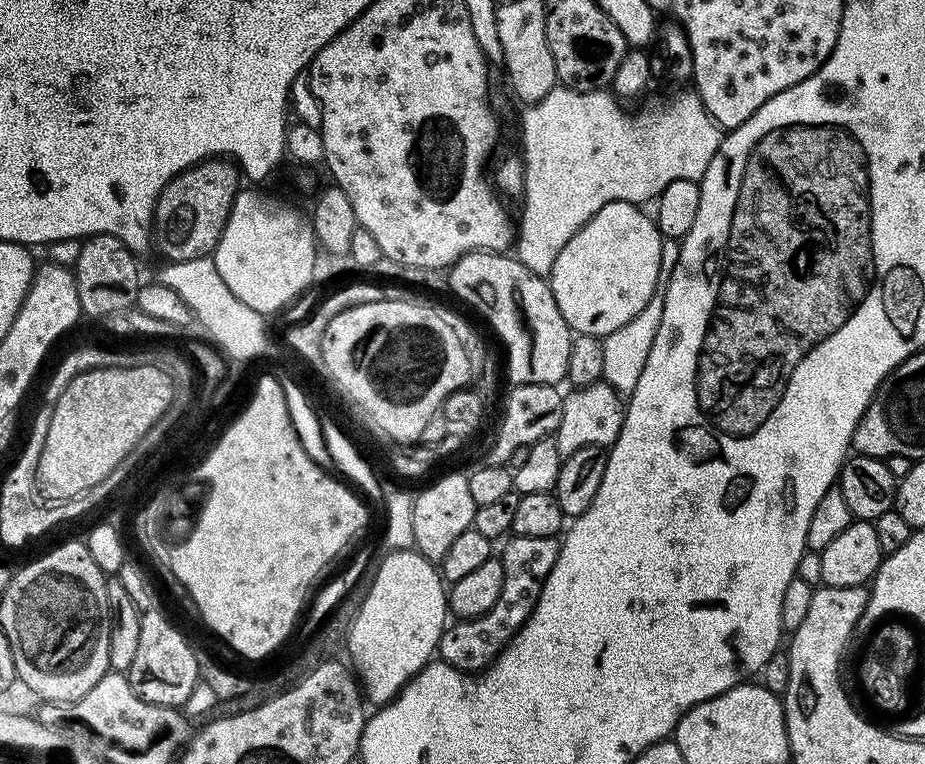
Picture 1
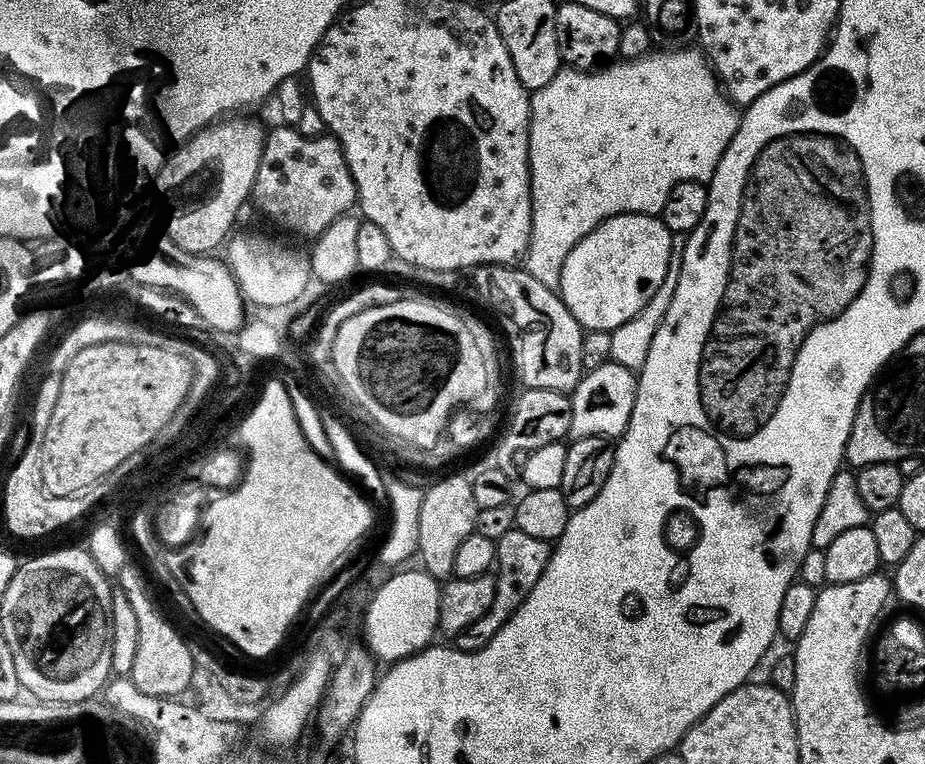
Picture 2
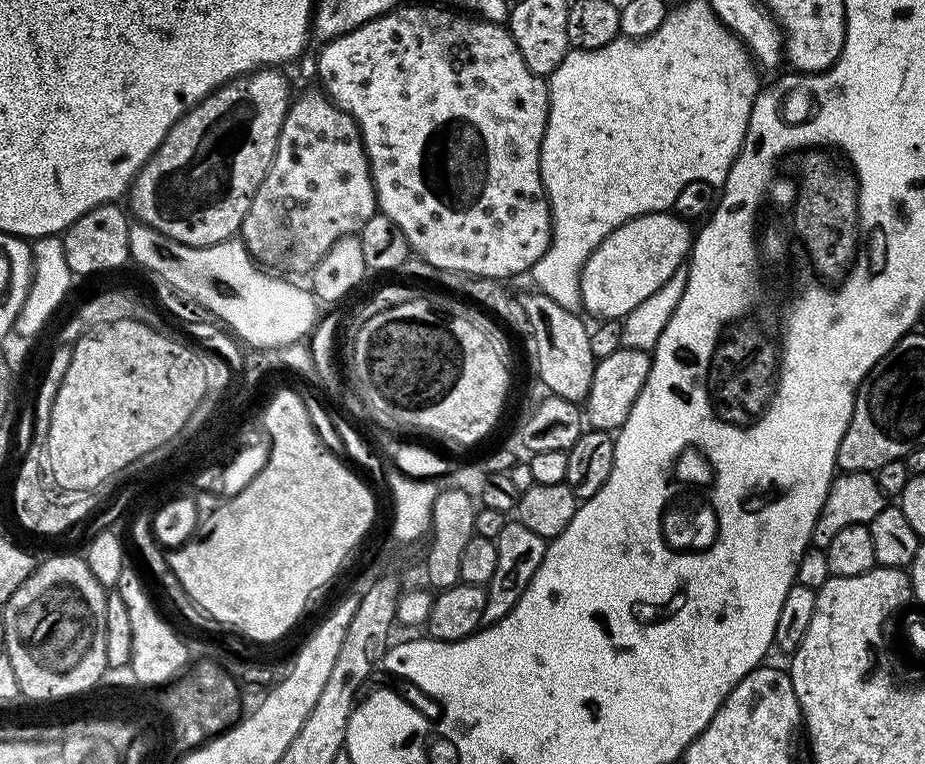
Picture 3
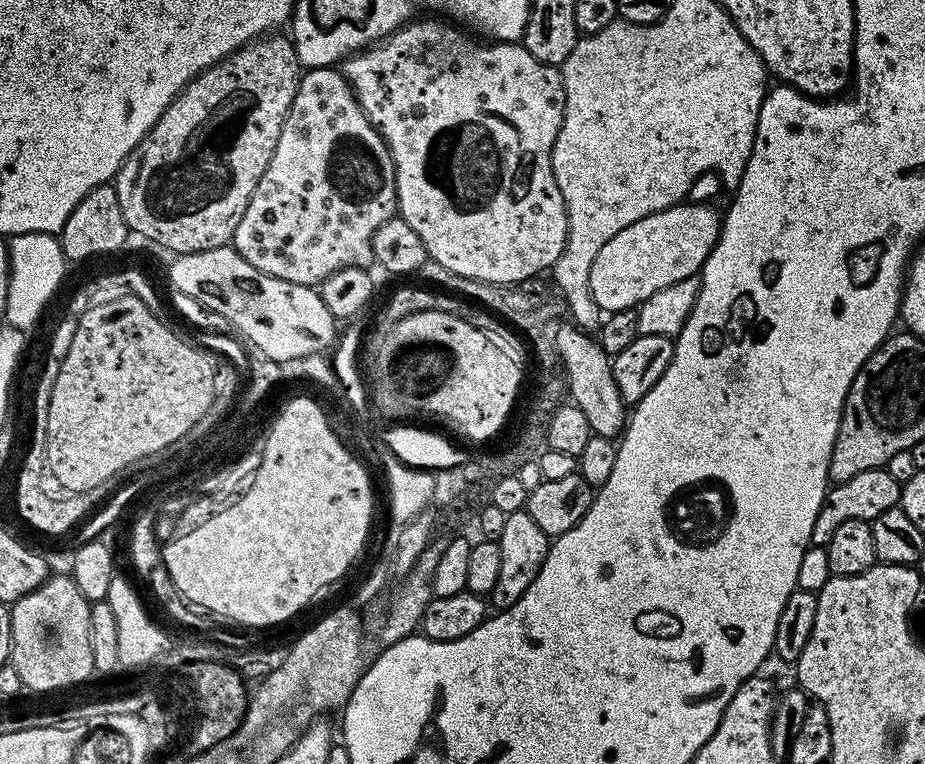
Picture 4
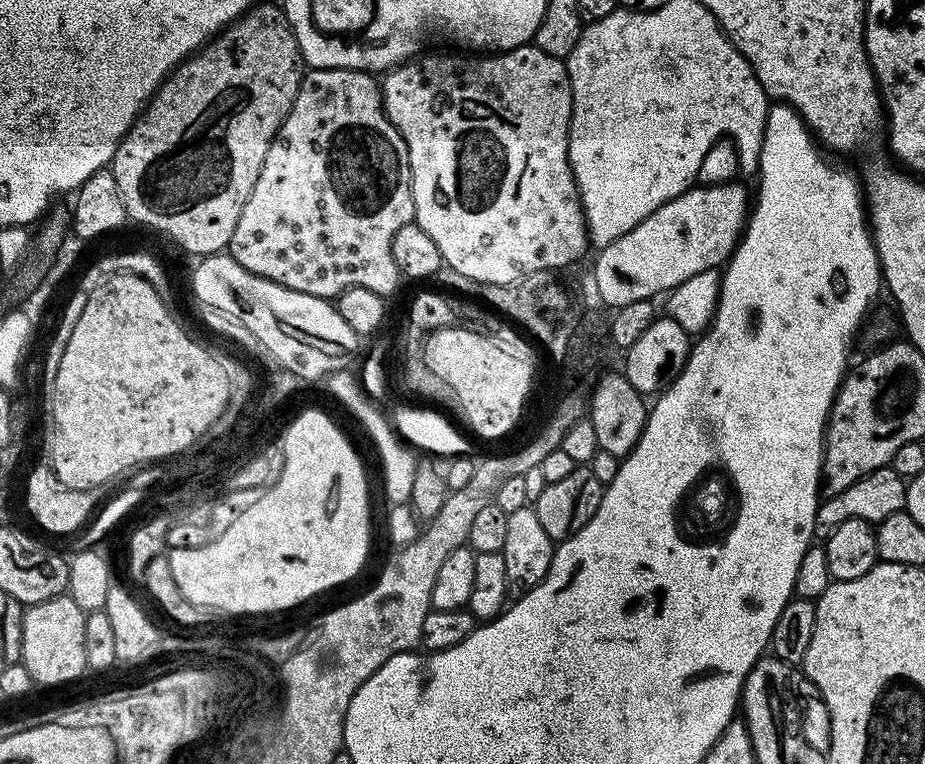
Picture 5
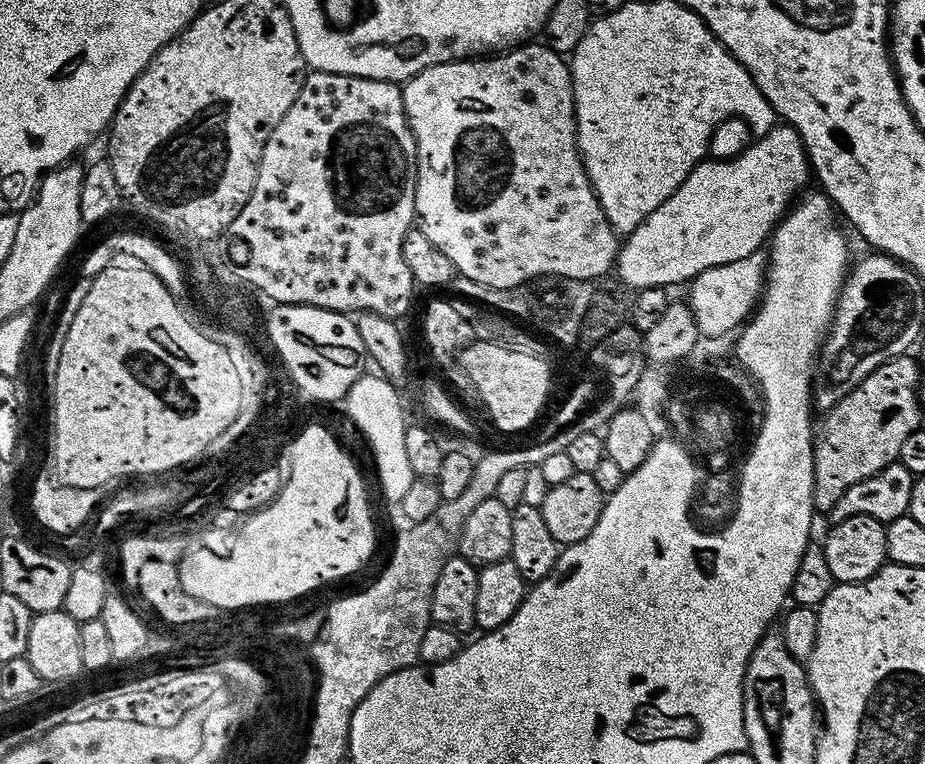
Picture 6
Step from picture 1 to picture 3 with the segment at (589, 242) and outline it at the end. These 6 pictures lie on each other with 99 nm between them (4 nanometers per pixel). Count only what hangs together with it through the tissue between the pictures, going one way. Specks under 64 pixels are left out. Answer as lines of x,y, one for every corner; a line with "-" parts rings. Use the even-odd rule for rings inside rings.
671,211
651,212
618,226
618,230
611,232
598,250
590,254
582,270
580,303
583,311
600,320
620,320
647,305
661,286
673,279
679,268
681,271
685,267
694,239
693,229
688,228
691,228
689,221
681,220

